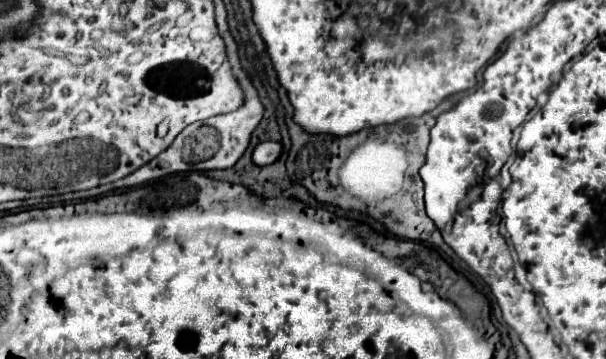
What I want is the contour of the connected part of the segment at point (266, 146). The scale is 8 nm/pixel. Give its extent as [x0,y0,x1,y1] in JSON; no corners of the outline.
[252,141,282,165]

